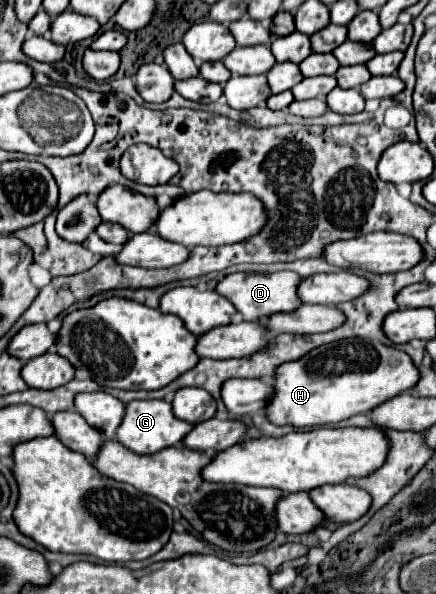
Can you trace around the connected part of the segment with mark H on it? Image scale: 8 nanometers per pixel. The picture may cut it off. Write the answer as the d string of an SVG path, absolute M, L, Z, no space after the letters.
M342 339L320 345L308 355L276 367L274 395L264 407L264 413L274 425L300 429L338 423L352 415L370 413L398 393L410 391L418 383L418 377L412 359L400 349L370 339Z

